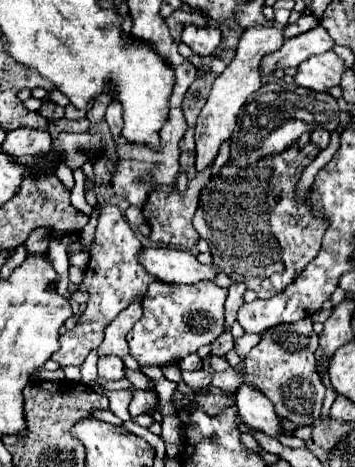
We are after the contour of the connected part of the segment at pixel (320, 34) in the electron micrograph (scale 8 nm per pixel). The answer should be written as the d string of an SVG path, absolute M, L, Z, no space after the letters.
M318 24L310 32L304 32L296 38L286 40L284 46L278 52L272 52L270 56L264 56L260 70L262 70L262 74L272 76L274 70L284 70L284 68L290 68L290 66L298 66L302 60L306 60L312 54L332 50L334 44L335 42L326 32L326 28L322 28Z

